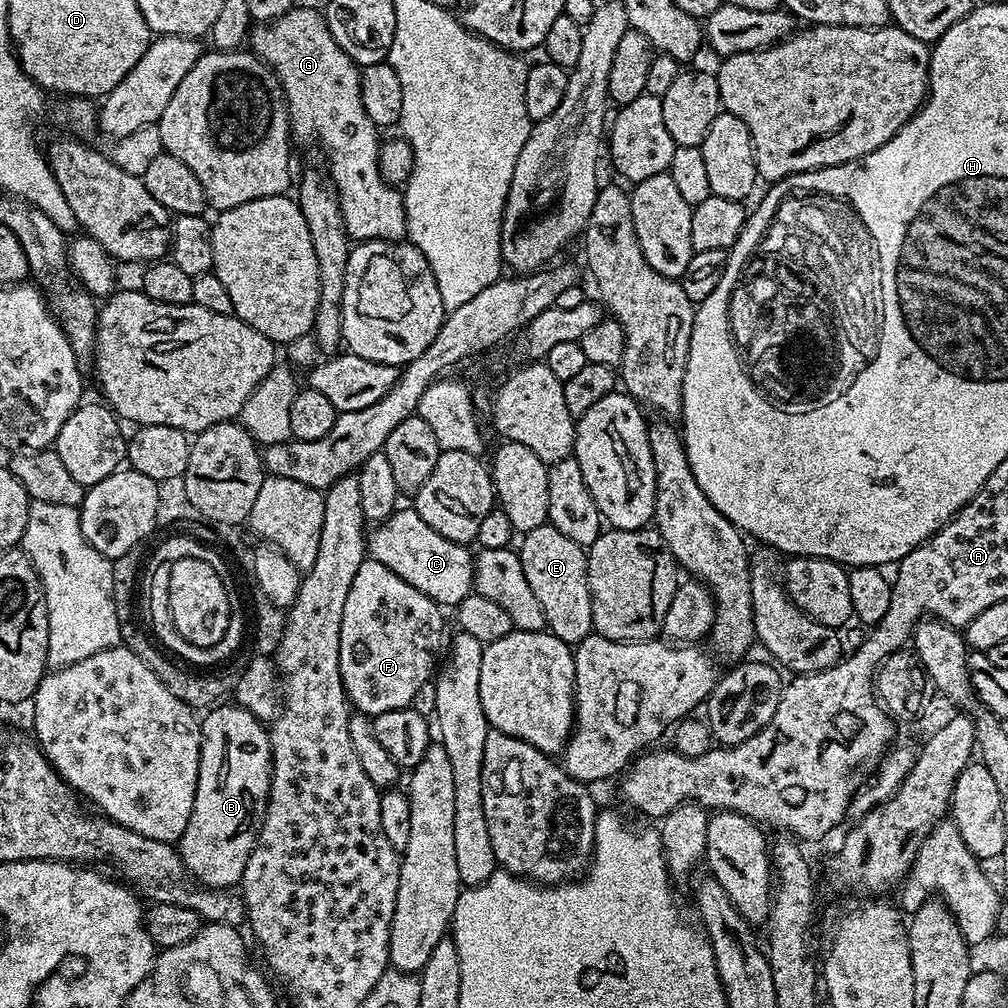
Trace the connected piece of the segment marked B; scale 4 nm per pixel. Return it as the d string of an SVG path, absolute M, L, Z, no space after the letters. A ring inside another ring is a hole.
M229 702L213 707L200 725L200 773L196 806L178 841L180 857L193 876L207 888L231 889L244 879L244 867L260 838L260 827L268 813L268 792L272 788L272 742L267 727L239 704Z

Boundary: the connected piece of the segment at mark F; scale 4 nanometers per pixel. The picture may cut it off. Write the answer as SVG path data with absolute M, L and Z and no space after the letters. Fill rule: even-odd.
M365 558L362 562L362 566L358 566L358 574L354 574L354 582L352 583L350 594L346 598L344 617L342 618L342 630L340 631L340 677L344 683L344 690L348 694L349 701L351 701L359 711L374 718L383 712L407 708L413 703L412 699L419 694L420 687L422 687L428 679L428 683L433 679L434 668L432 672L432 652L439 650L440 639L444 636L444 616L440 612L443 612L441 605L435 604L426 594L422 594L414 586L407 584L401 576L394 574L382 562Z

